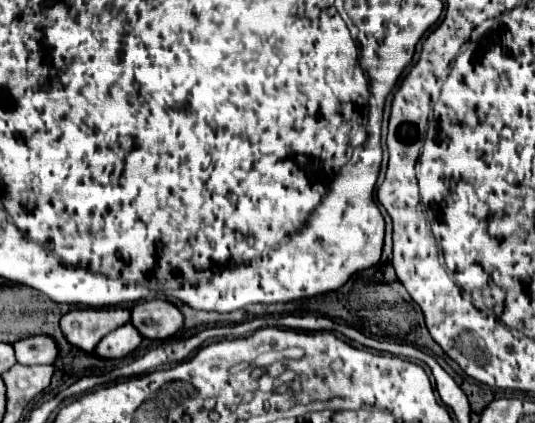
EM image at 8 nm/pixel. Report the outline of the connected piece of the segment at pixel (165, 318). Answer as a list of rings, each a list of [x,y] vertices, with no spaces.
[[[152,299],[130,309],[130,323],[146,339],[166,339],[182,327],[182,313],[170,301]]]

